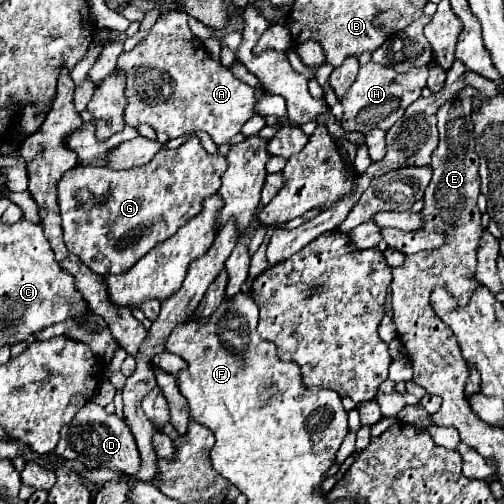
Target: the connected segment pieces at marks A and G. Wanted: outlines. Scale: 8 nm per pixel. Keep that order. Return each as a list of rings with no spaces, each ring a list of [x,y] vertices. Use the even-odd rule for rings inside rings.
[[[183,10],[161,12],[149,36],[141,44],[137,44],[131,52],[123,52],[119,56],[117,66],[121,66],[127,74],[125,92],[129,98],[129,106],[125,108],[125,122],[129,126],[137,126],[145,122],[155,132],[165,132],[171,138],[183,136],[187,132],[203,130],[213,138],[217,146],[227,144],[241,130],[241,126],[251,116],[255,116],[255,88],[235,78],[229,68],[221,66],[221,62],[209,56],[203,42],[197,36],[193,36],[193,32],[189,30],[187,18],[189,16]]]
[[[189,138],[185,144],[181,144],[179,148],[175,148],[175,150],[171,150],[171,148],[163,148],[149,164],[145,164],[145,166],[139,166],[139,168],[131,168],[131,170],[111,170],[111,168],[105,168],[105,166],[77,166],[77,168],[73,168],[73,170],[69,170],[69,174],[65,174],[65,178],[61,178],[61,186],[59,186],[59,206],[61,206],[61,218],[63,218],[63,238],[65,238],[65,244],[67,244],[67,250],[69,252],[73,252],[75,256],[79,256],[81,258],[81,262],[85,262],[95,274],[101,274],[101,276],[107,276],[109,272],[111,274],[121,274],[121,272],[127,272],[141,256],[145,256],[153,246],[157,246],[159,242],[163,242],[163,240],[167,240],[167,238],[171,238],[189,218],[193,218],[193,216],[197,216],[199,212],[201,212],[201,202],[209,196],[209,194],[215,194],[219,188],[221,188],[221,174],[227,170],[227,160],[225,160],[225,156],[221,156],[221,154],[207,154],[205,152],[205,148],[201,146],[201,142],[199,142],[199,138]],[[77,188],[87,188],[87,190],[91,190],[97,198],[107,198],[105,200],[105,204],[99,204],[99,206],[95,206],[95,208],[91,208],[91,210],[83,210],[81,206],[77,206],[77,200],[75,200],[75,190]]]

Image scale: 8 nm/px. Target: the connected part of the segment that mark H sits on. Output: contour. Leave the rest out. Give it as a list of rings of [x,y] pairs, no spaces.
[[[373,62],[361,66],[359,76],[355,78],[349,92],[341,98],[341,104],[345,108],[341,126],[345,132],[363,132],[367,134],[373,128],[389,130],[393,122],[401,120],[405,114],[405,108],[415,102],[421,96],[421,90],[427,84],[427,68],[411,70],[409,74],[397,74],[395,70],[389,70],[387,66],[373,66]]]

